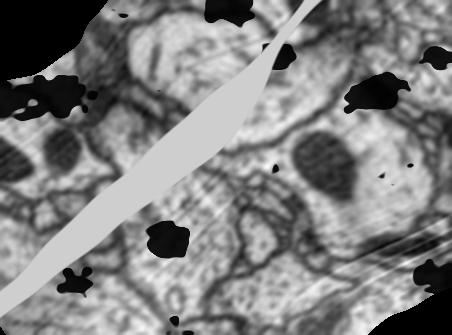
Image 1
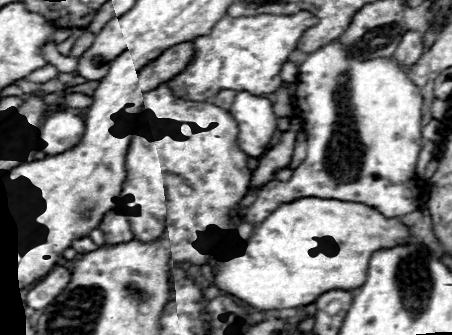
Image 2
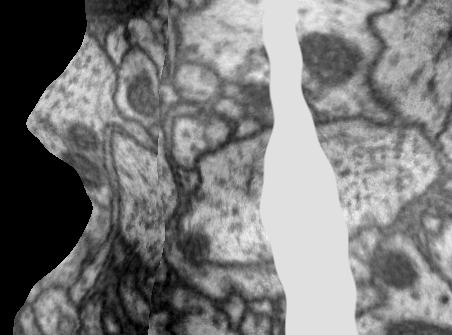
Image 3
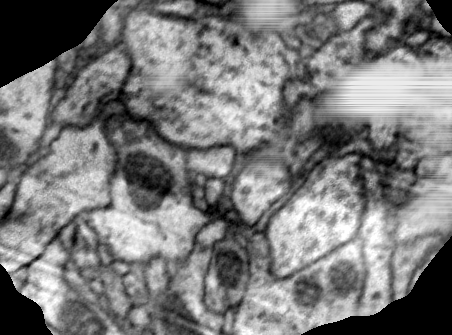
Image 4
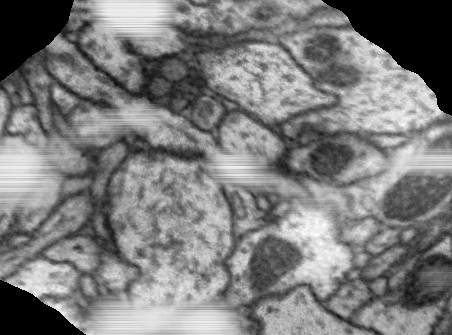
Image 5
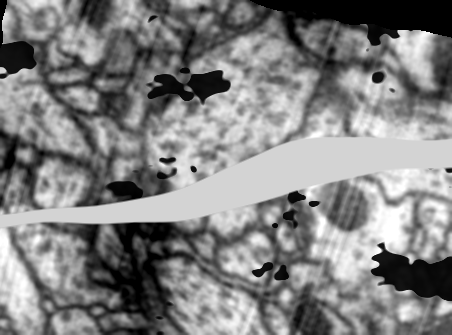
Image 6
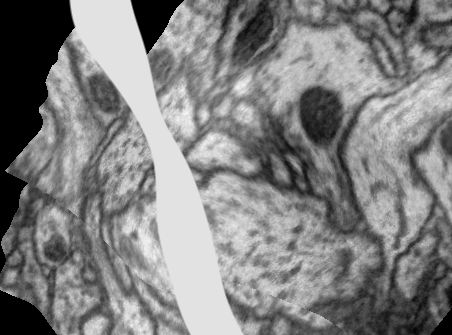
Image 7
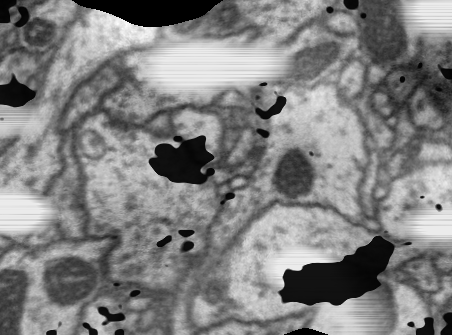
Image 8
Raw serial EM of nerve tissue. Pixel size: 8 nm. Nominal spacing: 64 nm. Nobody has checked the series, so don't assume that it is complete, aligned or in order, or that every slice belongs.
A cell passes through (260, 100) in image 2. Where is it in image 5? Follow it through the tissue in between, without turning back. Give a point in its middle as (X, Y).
(246, 139)

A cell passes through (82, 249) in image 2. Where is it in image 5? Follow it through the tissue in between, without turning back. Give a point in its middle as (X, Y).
(60, 96)

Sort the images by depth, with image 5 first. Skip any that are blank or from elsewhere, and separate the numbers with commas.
5, 4, 6, 3, 7, 8, 1, 2

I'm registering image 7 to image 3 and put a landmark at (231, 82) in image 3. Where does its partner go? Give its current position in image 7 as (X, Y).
(269, 116)

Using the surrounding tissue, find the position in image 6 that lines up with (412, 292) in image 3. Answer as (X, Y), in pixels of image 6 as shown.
(140, 34)

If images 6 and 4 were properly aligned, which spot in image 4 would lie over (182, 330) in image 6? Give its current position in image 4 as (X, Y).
(353, 230)

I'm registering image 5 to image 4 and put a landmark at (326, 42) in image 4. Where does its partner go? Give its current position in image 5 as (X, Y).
(106, 114)

